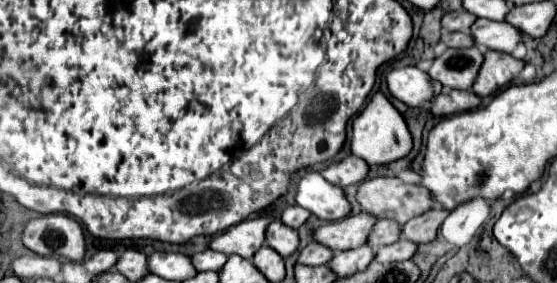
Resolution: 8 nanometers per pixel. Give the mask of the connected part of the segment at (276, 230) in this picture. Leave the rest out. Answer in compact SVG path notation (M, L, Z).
M272 221L272 225L266 229L266 245L278 251L282 257L288 257L298 247L298 233L282 221Z

